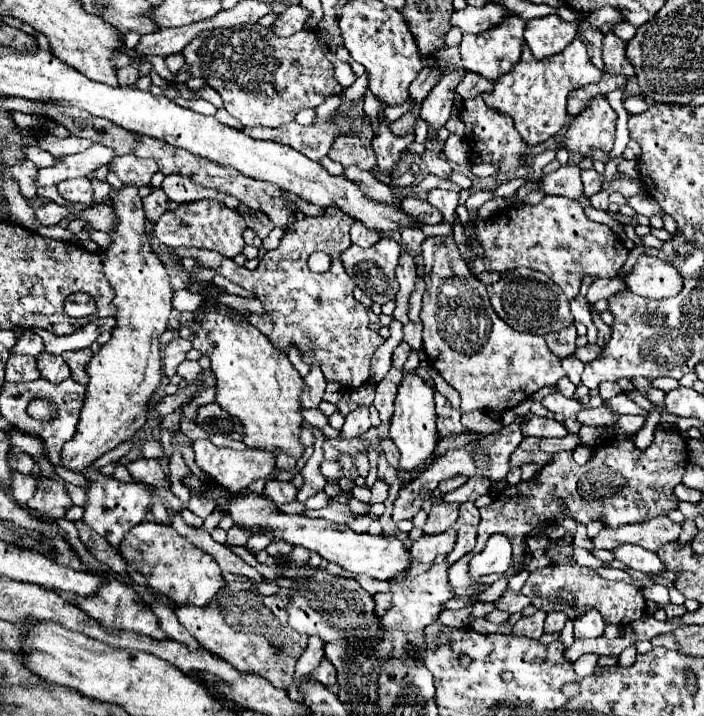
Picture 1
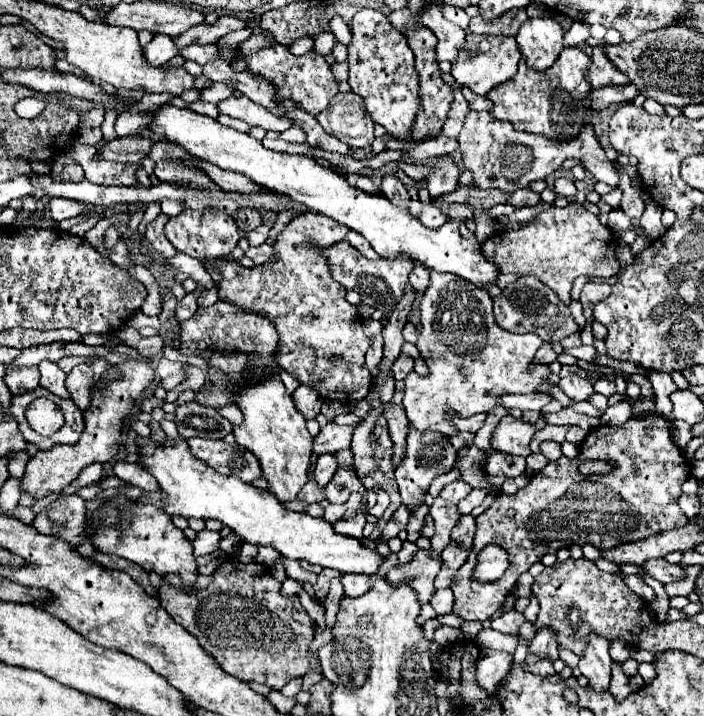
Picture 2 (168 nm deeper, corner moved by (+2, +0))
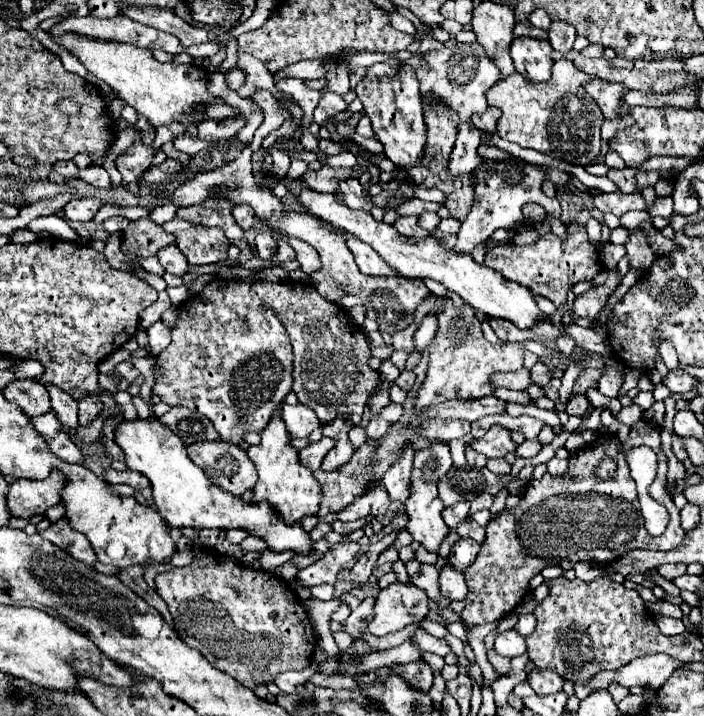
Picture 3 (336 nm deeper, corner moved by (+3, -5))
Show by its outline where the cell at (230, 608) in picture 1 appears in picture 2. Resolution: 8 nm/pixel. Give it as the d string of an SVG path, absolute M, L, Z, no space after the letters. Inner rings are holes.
M223 558L217 570L211 574L211 582L203 590L183 590L171 586L165 576L159 586L161 606L171 618L191 632L205 652L209 652L217 664L231 676L243 682L257 682L269 688L281 690L291 678L305 676L309 670L309 644L313 640L313 622L299 602L299 596L281 594L281 582L271 576L271 568L259 562L239 562L237 558Z

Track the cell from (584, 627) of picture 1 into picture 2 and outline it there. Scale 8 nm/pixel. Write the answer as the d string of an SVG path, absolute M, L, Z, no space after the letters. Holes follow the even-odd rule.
M589 636L585 656L579 662L579 672L587 678L587 686L595 692L605 692L611 680L611 664L609 644L601 636Z

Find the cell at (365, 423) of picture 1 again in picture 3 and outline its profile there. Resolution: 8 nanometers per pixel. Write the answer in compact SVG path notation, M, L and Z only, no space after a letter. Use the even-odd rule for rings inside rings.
M322 437L320 441L310 443L308 447L300 449L300 461L304 461L304 465L308 465L312 471L316 471L316 469L320 469L322 459L326 457L326 453L328 453L334 445L336 445L334 439L330 439L330 437Z

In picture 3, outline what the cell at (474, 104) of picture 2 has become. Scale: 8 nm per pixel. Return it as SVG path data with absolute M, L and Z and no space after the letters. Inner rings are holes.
M488 107L486 113L474 115L472 117L472 123L474 123L474 127L478 127L478 129L482 129L486 133L494 133L496 131L498 117L500 117L500 109L498 107Z

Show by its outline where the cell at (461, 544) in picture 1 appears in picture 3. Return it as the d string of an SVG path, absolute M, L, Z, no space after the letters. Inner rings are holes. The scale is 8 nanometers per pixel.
M446 563L440 571L440 591L450 601L452 599L464 599L464 595L468 591L464 575L460 571L456 571L450 563Z

